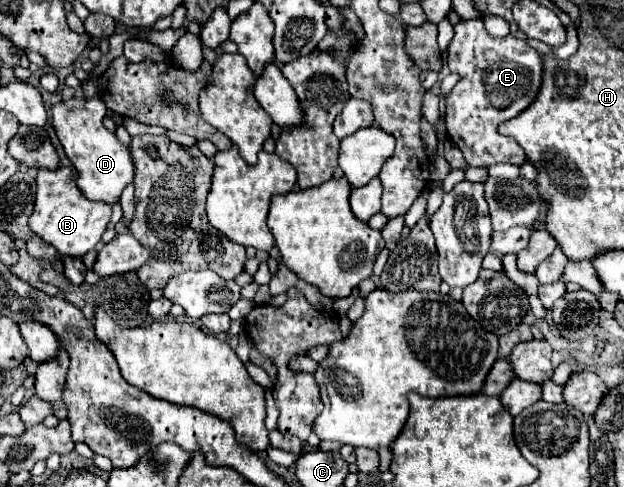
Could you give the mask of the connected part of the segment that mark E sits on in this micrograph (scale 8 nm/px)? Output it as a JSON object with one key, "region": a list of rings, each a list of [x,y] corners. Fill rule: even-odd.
{"region":[[[480,18],[462,20],[454,26],[454,32],[446,50],[446,62],[450,72],[458,72],[462,80],[446,96],[448,136],[472,168],[490,168],[502,162],[522,166],[526,154],[512,138],[498,134],[498,124],[524,112],[538,96],[542,86],[542,56],[512,34],[504,38],[490,36]]]}

